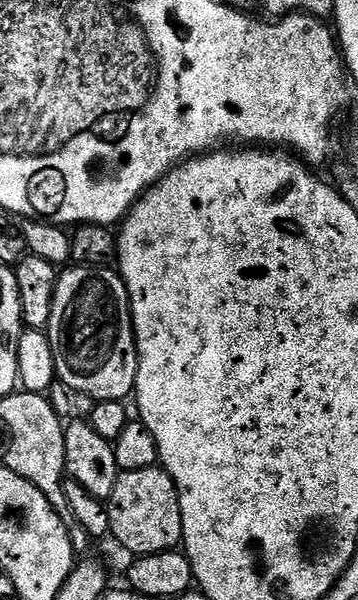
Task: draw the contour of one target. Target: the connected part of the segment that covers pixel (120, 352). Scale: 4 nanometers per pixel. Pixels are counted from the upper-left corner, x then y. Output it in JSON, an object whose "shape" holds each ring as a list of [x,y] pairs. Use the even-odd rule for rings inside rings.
{"shape":[[[71,266],[60,271],[59,280],[55,283],[53,314],[45,331],[53,346],[55,374],[60,385],[64,384],[83,396],[92,396],[92,401],[95,402],[123,402],[134,393],[139,373],[139,344],[135,340],[135,323],[131,317],[131,299],[127,293],[127,283],[118,271],[86,266]]]}

